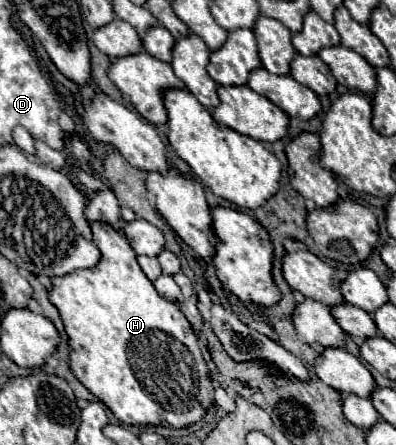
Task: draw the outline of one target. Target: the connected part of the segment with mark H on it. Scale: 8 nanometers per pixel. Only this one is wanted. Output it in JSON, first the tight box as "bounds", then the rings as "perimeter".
{"bounds":[49,223,215,429],"perimeter":[[[91,223],[91,231],[93,243],[101,251],[101,261],[91,269],[77,269],[55,277],[49,293],[51,303],[59,309],[63,319],[71,351],[81,353],[69,355],[71,371],[125,425],[163,425],[179,429],[199,423],[207,409],[215,405],[215,389],[189,321],[175,303],[159,297],[153,283],[139,267],[137,255],[125,235],[105,223]]]}

